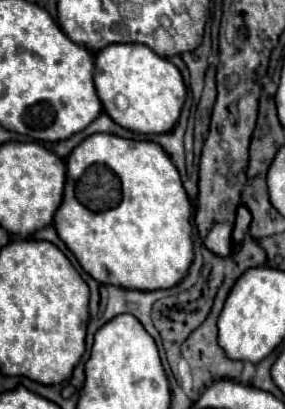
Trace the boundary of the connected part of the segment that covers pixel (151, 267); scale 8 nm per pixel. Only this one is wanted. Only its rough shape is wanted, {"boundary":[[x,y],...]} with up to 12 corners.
{"boundary":[[85,138],[53,226],[83,270],[177,286],[191,204],[155,142]]}

